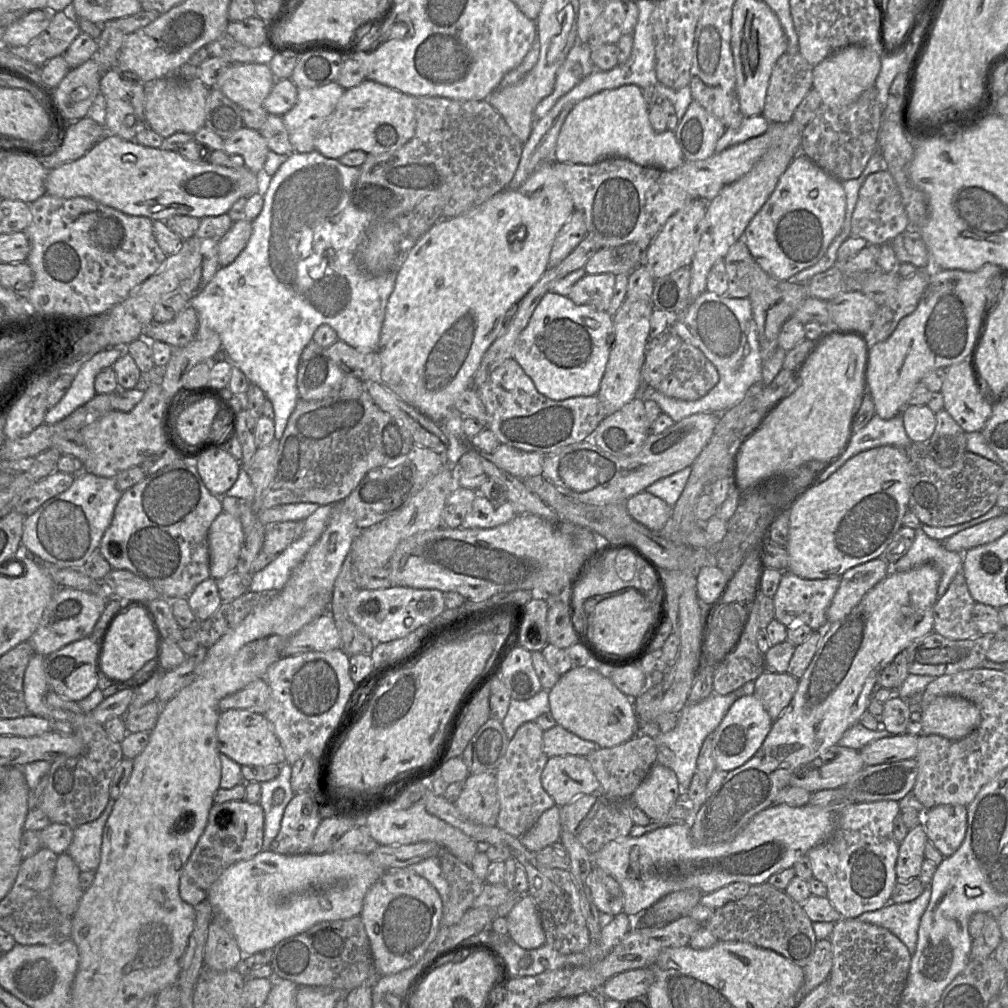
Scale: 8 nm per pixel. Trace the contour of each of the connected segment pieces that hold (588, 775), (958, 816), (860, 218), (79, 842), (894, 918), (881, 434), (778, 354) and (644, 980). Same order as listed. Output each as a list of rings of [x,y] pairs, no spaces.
[[[549,757],[541,774],[543,789],[563,807],[581,795],[602,792],[601,785],[586,757]]]
[[[938,805],[925,810],[922,816],[927,839],[944,858],[951,856],[962,844],[967,829],[967,807]]]
[[[885,169],[870,174],[859,190],[858,201],[852,215],[850,237],[860,237],[865,239],[868,245],[881,246],[892,241],[906,229],[908,217],[891,174]]]
[[[110,798],[103,813],[94,821],[74,828],[73,839],[66,853],[81,872],[96,871],[101,861],[103,830],[115,800]]]
[[[930,885],[916,899],[905,903],[889,902],[881,909],[866,912],[857,918],[865,923],[888,929],[907,947],[911,956],[915,953],[918,929],[931,898]]]
[[[874,414],[866,426],[854,433],[849,446],[843,454],[818,478],[823,482],[839,470],[850,458],[860,452],[880,446],[895,446],[906,449],[911,440],[906,434],[902,414],[884,420]]]
[[[705,291],[691,305],[677,316],[670,317],[668,331],[673,331],[682,340],[698,348],[714,364],[719,374],[718,383],[702,398],[685,401],[668,397],[651,386],[647,386],[644,400],[658,404],[663,413],[669,415],[675,423],[698,413],[722,414],[738,405],[748,389],[759,382],[770,384],[783,369],[787,352],[778,347],[769,360],[762,361],[757,326],[753,318],[749,298],[719,296]]]
[[[651,968],[625,971],[609,978],[601,988],[605,998],[619,1002],[646,995],[654,981]]]

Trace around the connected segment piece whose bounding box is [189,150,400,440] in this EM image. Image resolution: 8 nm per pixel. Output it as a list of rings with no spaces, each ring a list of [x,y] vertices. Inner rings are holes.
[[[317,150],[308,153],[293,152],[288,155],[287,160],[270,179],[268,189],[263,196],[262,210],[252,221],[252,234],[246,247],[231,264],[220,267],[202,292],[189,301],[189,305],[198,313],[198,330],[195,339],[206,339],[210,333],[216,332],[221,339],[224,356],[232,365],[237,366],[245,374],[250,383],[261,388],[266,398],[271,401],[274,409],[274,439],[276,440],[280,440],[288,418],[296,406],[299,397],[297,389],[297,367],[300,355],[304,347],[312,340],[318,326],[328,324],[335,330],[339,340],[344,341],[359,351],[376,351],[378,347],[386,305],[394,288],[400,268],[400,260],[395,268],[377,276],[362,271],[356,262],[356,250],[363,241],[370,223],[377,217],[371,211],[357,208],[352,202],[353,189],[359,175],[360,167],[346,166],[338,159],[325,157]]]

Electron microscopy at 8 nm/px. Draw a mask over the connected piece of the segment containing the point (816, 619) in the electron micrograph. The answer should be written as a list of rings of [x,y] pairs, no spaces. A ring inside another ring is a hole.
[[[782,571],[778,589],[773,597],[775,619],[788,627],[806,624],[813,631],[823,631],[827,625],[826,611],[840,585],[841,577],[804,579],[791,571]]]

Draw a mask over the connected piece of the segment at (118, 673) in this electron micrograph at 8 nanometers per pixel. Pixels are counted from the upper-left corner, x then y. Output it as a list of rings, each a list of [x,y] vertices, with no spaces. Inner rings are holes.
[[[133,607],[120,615],[109,630],[99,661],[100,669],[110,679],[123,680],[132,676],[155,651],[155,635],[142,608]]]

